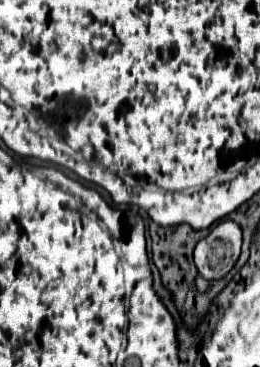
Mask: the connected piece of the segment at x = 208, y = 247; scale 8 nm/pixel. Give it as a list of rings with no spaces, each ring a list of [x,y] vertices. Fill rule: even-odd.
[[[220,221],[208,237],[198,241],[194,263],[204,279],[222,279],[236,263],[242,245],[242,229],[234,221]]]

